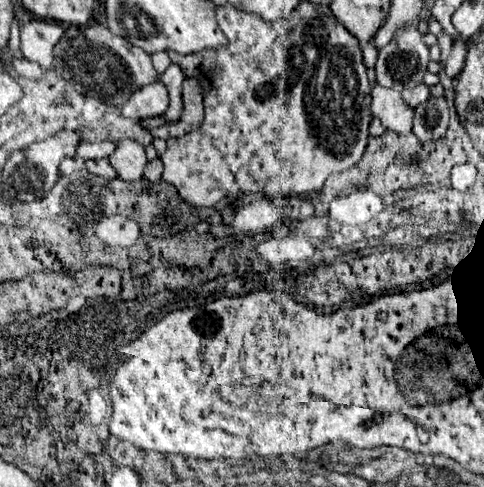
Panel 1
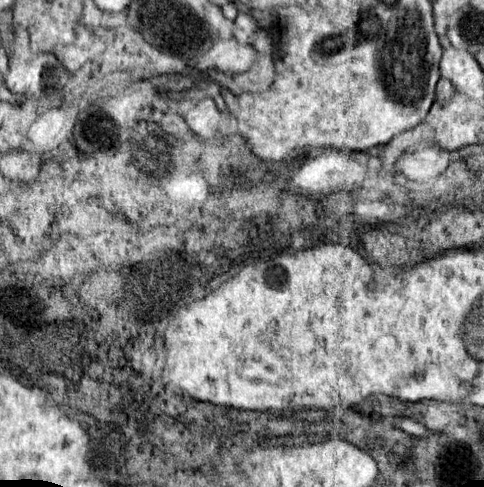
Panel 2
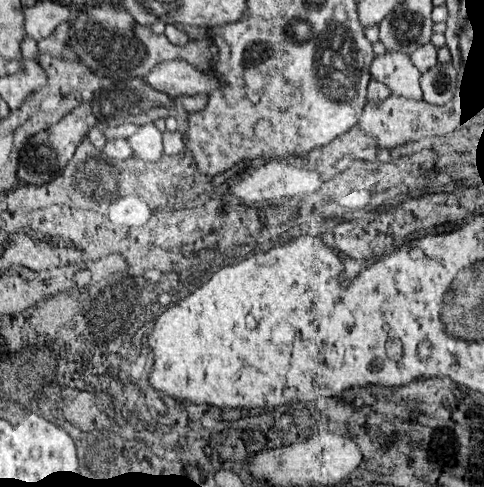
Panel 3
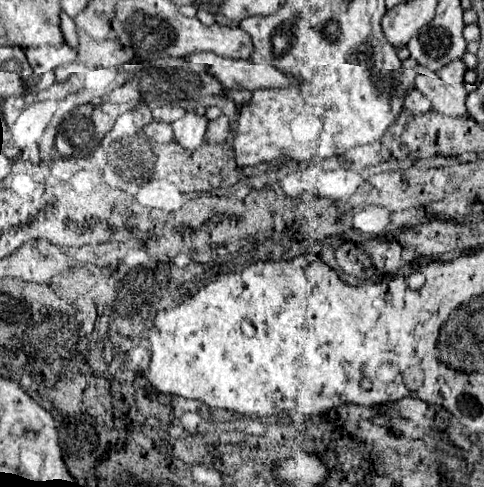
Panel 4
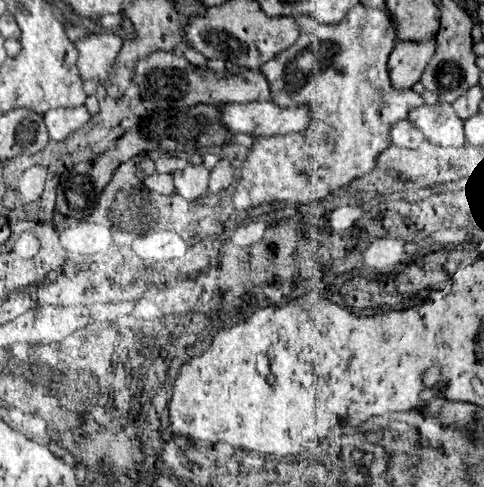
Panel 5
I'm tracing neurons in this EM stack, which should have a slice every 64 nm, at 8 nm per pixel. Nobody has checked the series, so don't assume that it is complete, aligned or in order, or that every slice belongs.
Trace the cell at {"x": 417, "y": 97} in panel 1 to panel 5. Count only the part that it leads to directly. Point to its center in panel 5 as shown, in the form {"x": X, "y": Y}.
{"x": 466, "y": 106}

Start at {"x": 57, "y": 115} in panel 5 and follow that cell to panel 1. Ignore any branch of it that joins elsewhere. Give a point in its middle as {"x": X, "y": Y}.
{"x": 5, "y": 92}

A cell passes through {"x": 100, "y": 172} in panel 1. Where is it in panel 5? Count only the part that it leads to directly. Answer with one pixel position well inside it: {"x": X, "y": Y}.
{"x": 163, "y": 184}

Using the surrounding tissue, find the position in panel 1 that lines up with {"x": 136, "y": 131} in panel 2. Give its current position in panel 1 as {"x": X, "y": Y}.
{"x": 69, "y": 182}

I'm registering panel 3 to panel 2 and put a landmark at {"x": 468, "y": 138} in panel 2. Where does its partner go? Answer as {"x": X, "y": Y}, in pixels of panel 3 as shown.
{"x": 405, "y": 134}

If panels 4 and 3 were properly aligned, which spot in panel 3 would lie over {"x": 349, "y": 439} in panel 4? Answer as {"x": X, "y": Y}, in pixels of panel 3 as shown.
{"x": 370, "y": 422}

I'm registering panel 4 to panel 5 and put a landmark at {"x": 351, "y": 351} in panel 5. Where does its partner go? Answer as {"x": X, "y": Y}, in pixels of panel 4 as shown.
{"x": 342, "y": 318}

